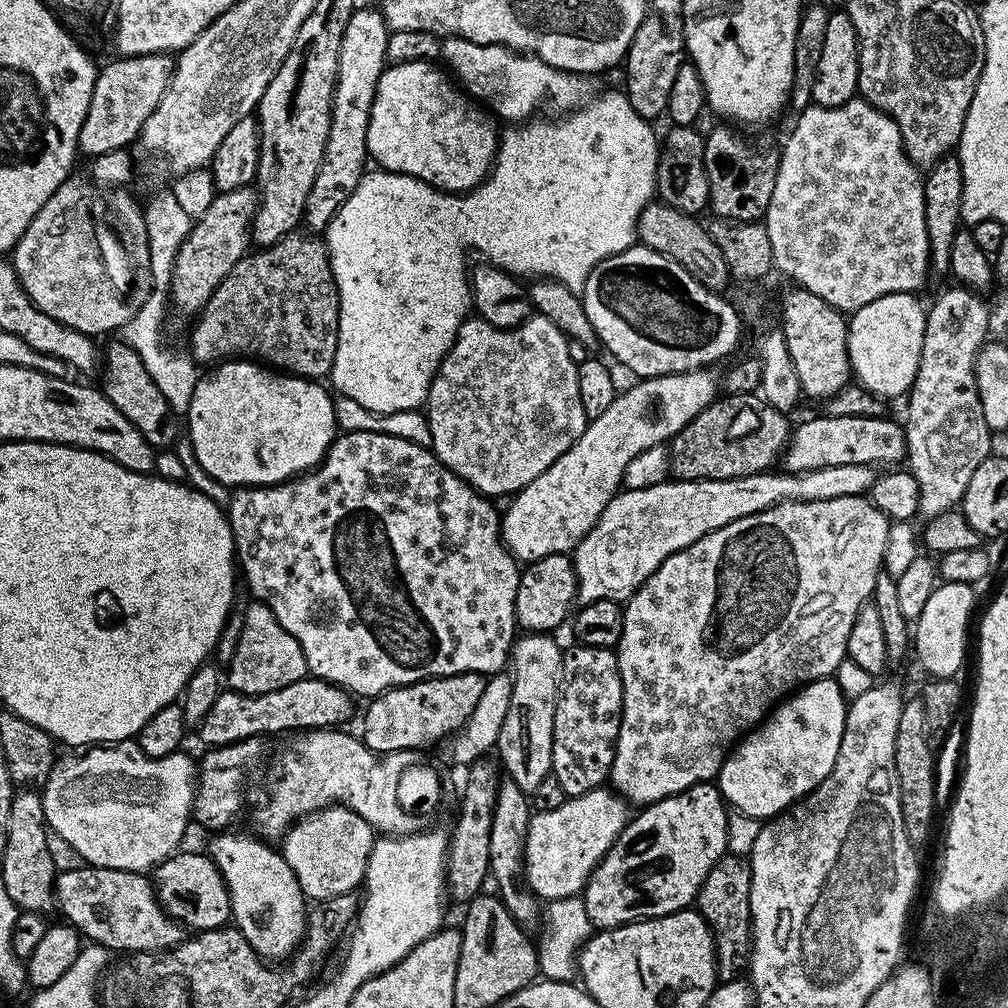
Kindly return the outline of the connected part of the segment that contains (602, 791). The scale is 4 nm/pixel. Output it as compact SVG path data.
M608 786L595 788L593 792L581 796L567 797L564 804L558 806L558 810L533 811L524 847L524 874L528 877L528 885L544 902L581 895L590 874L596 869L600 859L608 853L614 841L620 837L620 832L629 819L630 808L624 797Z

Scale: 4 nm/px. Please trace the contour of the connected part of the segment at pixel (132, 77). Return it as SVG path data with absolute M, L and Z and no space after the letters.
M162 52L115 59L97 71L90 106L82 122L78 148L88 158L119 148L127 149L128 143L139 137L146 118L150 118L150 114L154 114L154 106L162 102L162 94L168 88L174 67L173 57Z

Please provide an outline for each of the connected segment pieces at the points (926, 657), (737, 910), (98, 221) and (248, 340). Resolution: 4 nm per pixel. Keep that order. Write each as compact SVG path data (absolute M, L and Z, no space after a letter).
M941 583L930 594L922 614L914 622L914 656L932 678L952 678L964 664L964 639L968 636L968 615L972 612L971 584Z
M725 854L706 874L706 882L698 890L694 901L695 911L712 931L716 947L716 978L720 984L741 979L752 961L752 915L750 914L750 886L752 865L745 857Z
M68 182L58 186L58 190L54 190L54 194L50 194L50 198L42 206L42 210L38 210L38 214L32 219L30 226L26 226L22 238L10 253L10 263L16 269L16 276L27 296L50 318L93 338L100 338L103 332L112 332L115 328L116 331L123 329L124 325L130 322L130 318L134 318L134 314L138 314L138 310L144 304L144 296L139 288L139 276L147 277L150 273L150 250L148 249L146 222L141 205L139 203L136 205L135 198L126 191L128 190L108 190L103 193L105 196L101 200L91 200L84 188L71 188L71 183Z
M297 230L268 248L260 248L257 253L257 256L246 254L232 267L214 294L210 294L199 316L195 317L191 359L197 365L212 366L217 362L243 358L309 380L319 381L327 377L336 353L340 317L340 295L334 282L327 243Z

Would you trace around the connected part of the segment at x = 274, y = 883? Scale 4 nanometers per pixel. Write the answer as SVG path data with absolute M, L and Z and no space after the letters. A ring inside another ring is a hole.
M224 830L219 834L213 835L216 836L212 840L212 849L210 849L210 855L212 860L218 866L218 870L222 874L222 878L226 882L228 887L228 893L232 899L232 920L234 921L235 927L240 929L240 932L246 938L246 942L250 942L250 946L253 950L256 951L257 956L263 958L268 962L280 962L280 960L285 956L285 958L291 957L295 953L299 943L304 939L304 933L306 931L306 897L304 891L300 889L300 883L298 878L294 878L294 870L290 870L290 866L284 860L283 855L279 851L276 852L271 848L271 843L265 842L260 838L253 838L251 835L248 836L239 836L238 833L232 832L233 830Z

